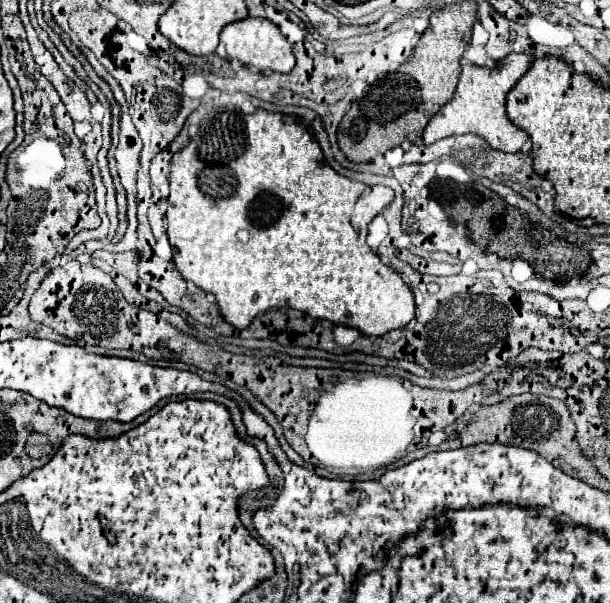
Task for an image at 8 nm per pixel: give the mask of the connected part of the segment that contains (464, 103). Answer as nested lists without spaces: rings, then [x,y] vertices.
[[[511,53],[505,59],[501,59],[493,69],[471,65],[471,63],[463,65],[463,73],[459,77],[455,97],[441,107],[441,111],[427,123],[423,131],[425,143],[435,143],[449,135],[477,133],[493,149],[499,149],[505,153],[519,151],[523,143],[529,139],[529,135],[509,121],[505,99],[507,99],[507,93],[515,87],[515,83],[527,73],[529,65],[531,65],[531,57],[527,53]]]

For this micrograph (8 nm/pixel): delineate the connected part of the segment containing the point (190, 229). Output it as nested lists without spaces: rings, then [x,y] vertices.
[[[223,109],[209,119],[203,119],[199,133],[189,141],[189,145],[185,149],[181,149],[173,155],[169,181],[171,181],[171,193],[169,193],[169,209],[167,209],[167,221],[169,221],[167,237],[173,247],[173,263],[181,271],[183,279],[189,279],[203,291],[215,295],[221,315],[229,323],[233,323],[233,327],[243,329],[261,311],[269,311],[269,309],[277,309],[277,307],[299,309],[315,319],[329,319],[333,323],[355,327],[355,329],[363,331],[365,335],[385,335],[393,329],[405,327],[415,317],[415,297],[413,297],[411,287],[403,281],[403,277],[393,267],[383,265],[381,259],[365,243],[367,225],[371,223],[371,219],[375,215],[379,215],[383,211],[385,205],[389,205],[393,201],[393,191],[389,187],[381,187],[381,185],[375,185],[371,189],[363,183],[357,183],[357,181],[333,171],[327,165],[317,139],[311,135],[307,125],[299,117],[281,115],[281,113],[273,113],[273,111],[265,111],[265,109],[257,109],[251,115]]]

